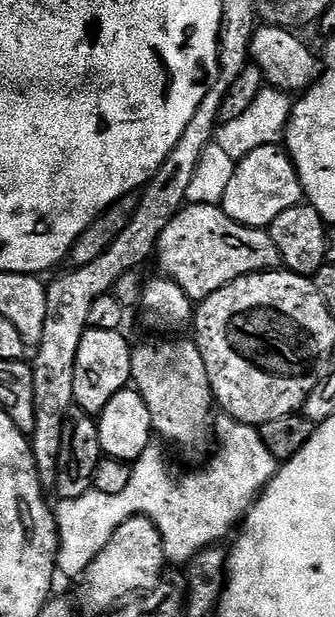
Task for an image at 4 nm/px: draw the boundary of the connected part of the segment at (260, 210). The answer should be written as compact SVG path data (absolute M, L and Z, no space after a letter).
M274 145L255 149L255 153L247 153L247 157L239 160L235 173L231 173L231 181L227 184L227 191L223 193L223 201L219 206L227 213L227 217L231 217L236 223L265 229L275 221L275 217L279 217L279 213L287 213L287 209L298 206L302 199L301 182L295 165L289 159L289 152Z

